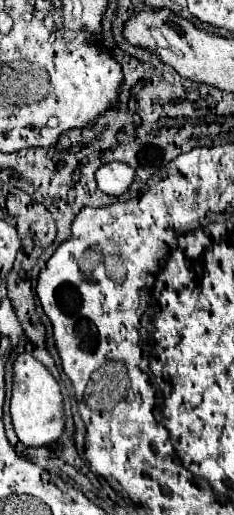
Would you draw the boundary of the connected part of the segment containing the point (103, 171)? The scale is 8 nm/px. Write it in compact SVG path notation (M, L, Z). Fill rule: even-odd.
M119 161L101 165L97 169L97 173L95 173L97 187L103 193L107 193L107 195L121 195L121 193L125 193L127 187L133 183L133 177L135 177L135 171L129 165L119 163Z

